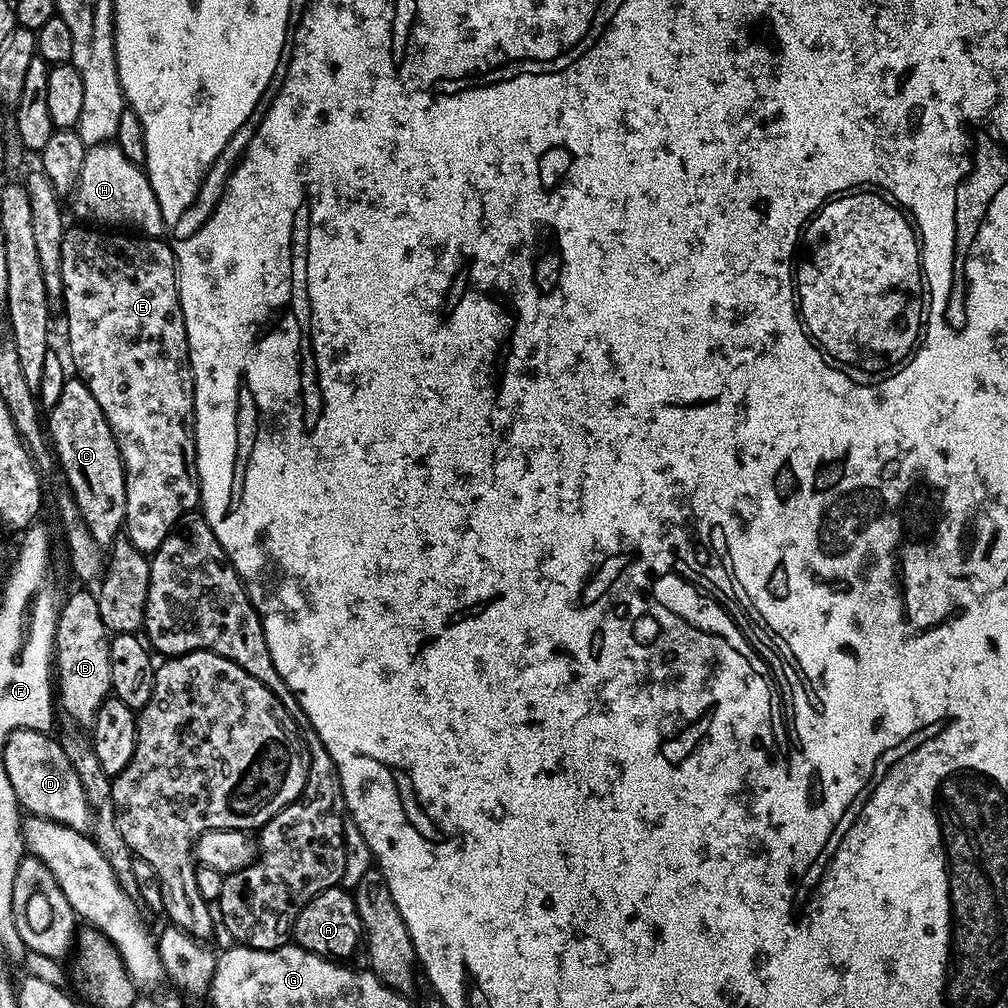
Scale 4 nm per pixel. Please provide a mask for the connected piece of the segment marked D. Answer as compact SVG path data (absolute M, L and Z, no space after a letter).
M29 728L14 730L6 738L6 746L2 749L6 778L10 778L16 803L25 813L87 833L92 823L92 811L88 805L86 790L82 790L82 782L78 782L78 774L74 774L70 758L66 758L66 754L60 749L59 739L51 740L50 737L48 732Z

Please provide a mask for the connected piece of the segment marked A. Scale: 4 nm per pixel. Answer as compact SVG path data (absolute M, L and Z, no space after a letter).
M343 886L322 890L310 902L306 902L292 928L291 939L297 948L305 948L307 952L345 966L360 966L366 960L364 927L358 918L358 906L351 891Z

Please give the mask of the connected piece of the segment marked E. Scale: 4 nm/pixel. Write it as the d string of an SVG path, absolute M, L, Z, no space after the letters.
M88 226L76 227L80 228L69 227L65 231L62 242L62 282L64 283L62 307L68 315L68 352L72 355L73 366L76 367L75 375L88 387L90 394L94 394L94 402L102 406L102 414L108 419L108 425L120 451L120 460L124 463L126 514L123 531L138 550L151 554L158 550L158 546L162 546L166 534L170 534L170 530L180 521L180 517L185 512L195 509L200 502L200 481L194 475L194 440L190 435L192 369L188 362L188 339L184 315L180 309L180 291L176 288L176 255L172 252L171 243L160 238L145 238L139 234L113 234L108 230L93 230Z

